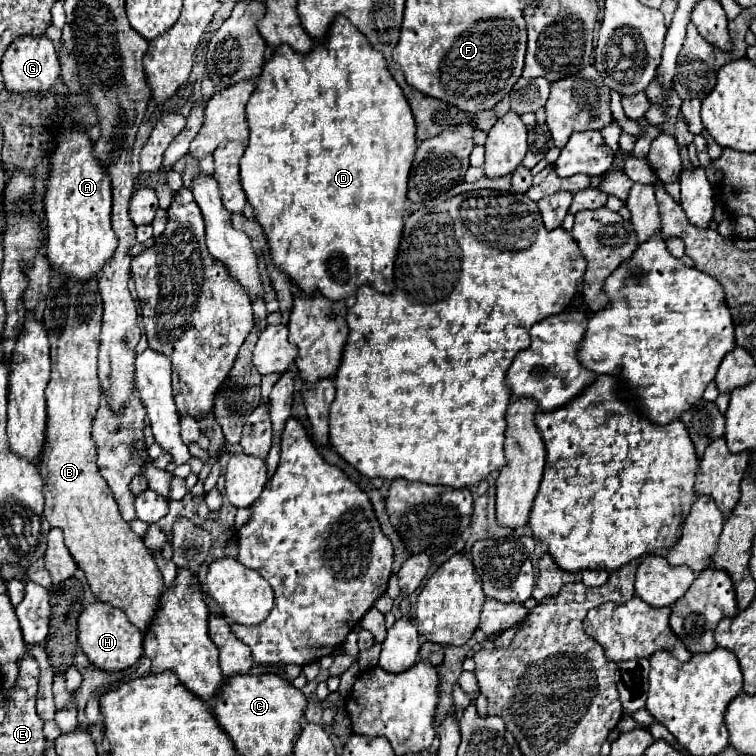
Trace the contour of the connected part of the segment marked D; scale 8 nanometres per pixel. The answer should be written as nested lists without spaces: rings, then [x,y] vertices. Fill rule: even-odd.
[[[337,17],[329,29],[329,37],[323,43],[319,43],[309,55],[299,55],[287,45],[275,51],[275,55],[265,63],[257,87],[247,103],[247,119],[251,133],[249,133],[249,145],[241,157],[241,183],[247,193],[247,201],[253,205],[253,217],[263,227],[275,267],[279,267],[309,297],[323,295],[333,301],[345,301],[351,295],[355,295],[361,285],[369,285],[379,293],[391,293],[395,257],[403,235],[405,201],[409,189],[407,181],[417,151],[417,137],[415,137],[415,119],[411,115],[411,107],[403,91],[397,87],[391,71],[387,69],[385,57],[371,47],[367,37],[355,25],[351,25],[345,17]]]

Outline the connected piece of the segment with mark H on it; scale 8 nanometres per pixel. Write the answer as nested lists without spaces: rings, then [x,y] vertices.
[[[97,601],[89,605],[79,615],[77,631],[79,631],[79,645],[83,647],[89,661],[101,671],[107,671],[107,673],[125,671],[133,667],[143,655],[143,633],[133,623],[129,623],[127,615],[121,609],[115,609],[107,603]]]

